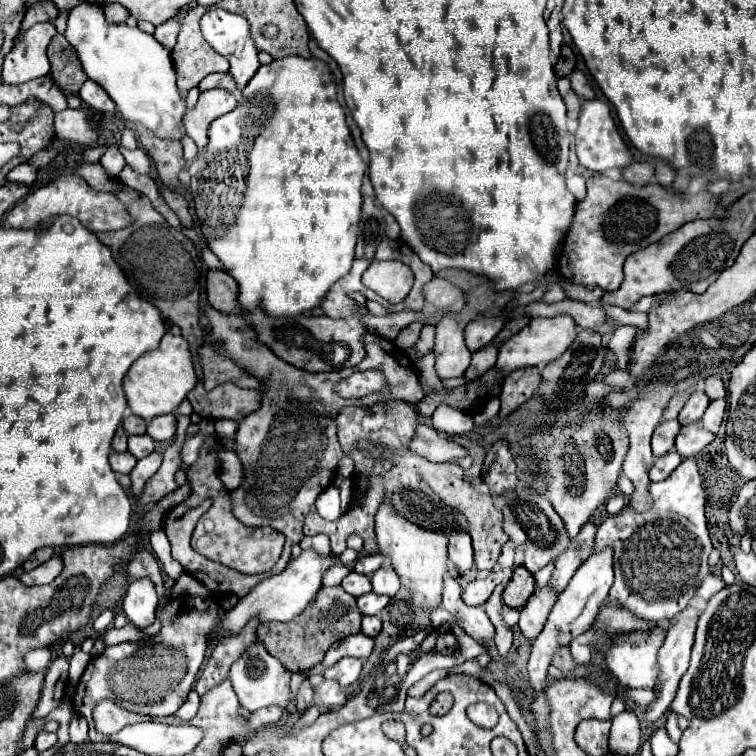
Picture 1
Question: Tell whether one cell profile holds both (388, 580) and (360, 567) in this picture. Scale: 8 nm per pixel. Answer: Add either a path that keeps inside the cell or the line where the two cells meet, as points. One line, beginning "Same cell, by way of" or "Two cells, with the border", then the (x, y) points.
Two cells, with the border (370, 577), (372, 577), (372, 575), (386, 561)

